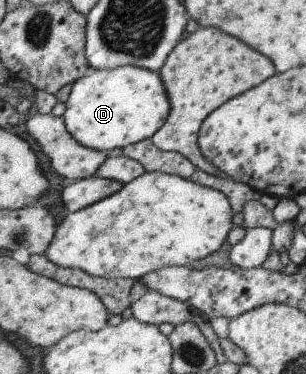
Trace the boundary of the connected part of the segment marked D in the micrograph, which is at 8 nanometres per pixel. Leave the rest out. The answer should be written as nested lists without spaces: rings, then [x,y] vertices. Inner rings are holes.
[[[120,66],[107,70],[94,70],[88,76],[82,76],[74,81],[69,96],[65,102],[62,115],[67,132],[84,147],[104,153],[119,152],[122,148],[151,138],[170,111],[169,99],[158,73],[148,71],[138,66]]]

